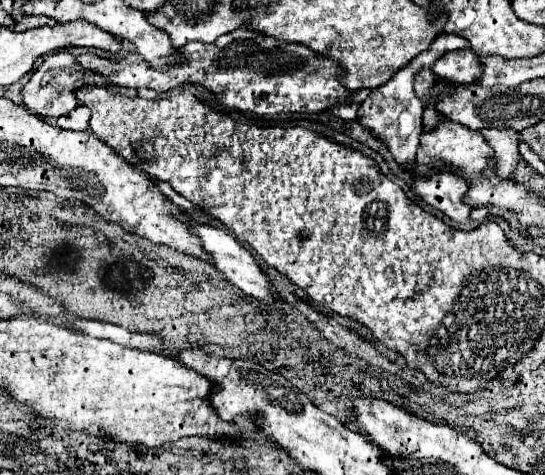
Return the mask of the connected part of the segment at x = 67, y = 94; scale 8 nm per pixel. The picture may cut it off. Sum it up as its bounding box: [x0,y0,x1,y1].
[22,52,90,116]

